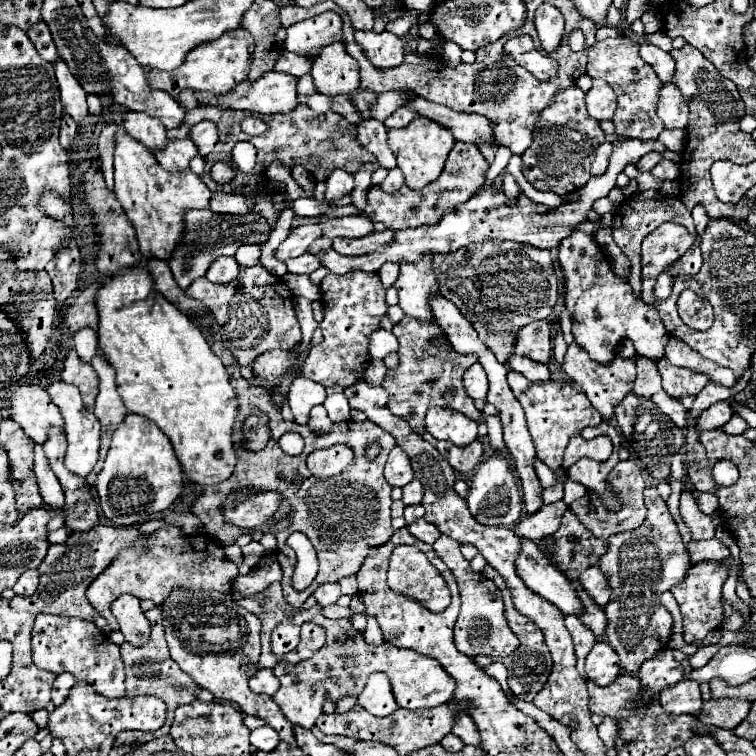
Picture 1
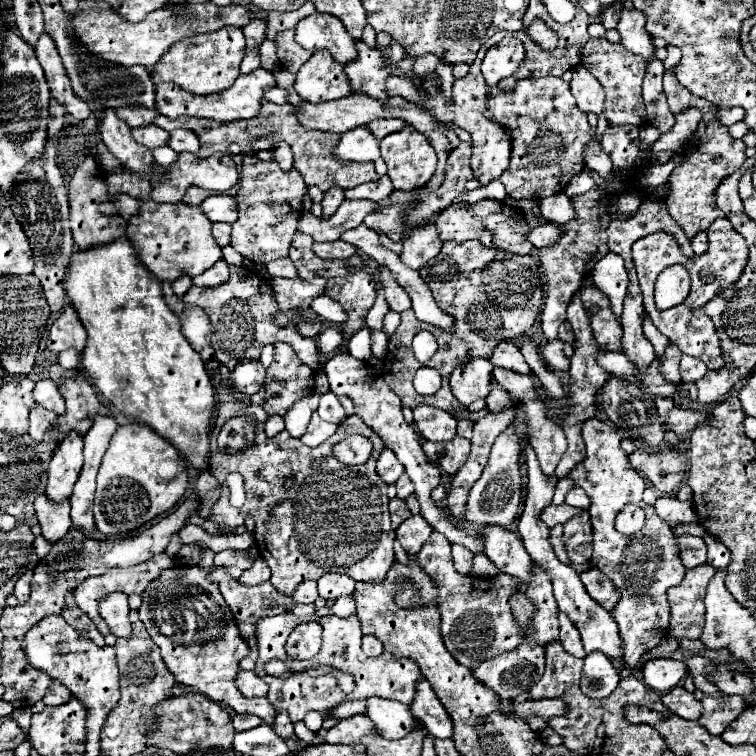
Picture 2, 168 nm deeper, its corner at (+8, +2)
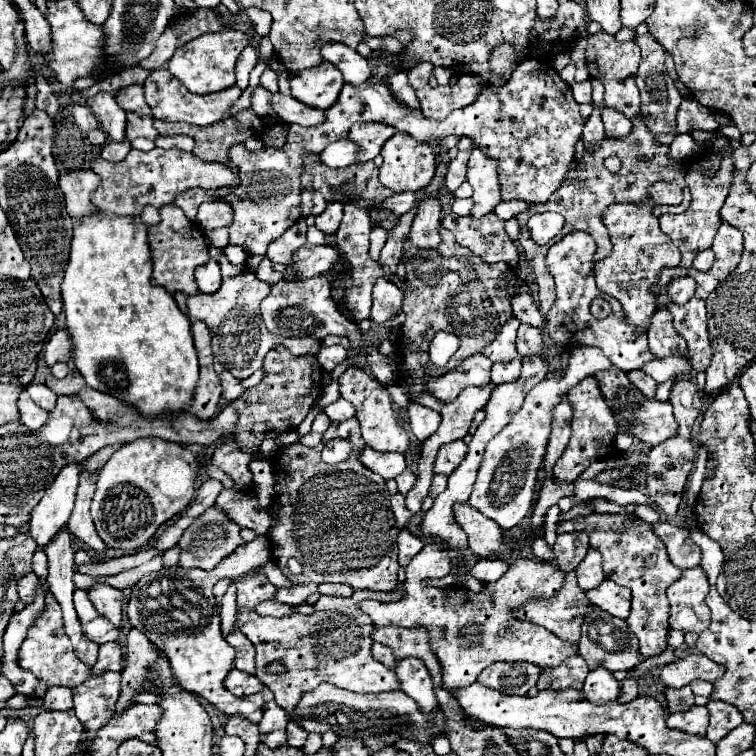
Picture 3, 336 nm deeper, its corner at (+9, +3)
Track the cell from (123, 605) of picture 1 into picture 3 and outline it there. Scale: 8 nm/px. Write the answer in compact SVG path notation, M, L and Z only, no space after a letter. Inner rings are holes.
M93 585L89 591L89 599L95 605L97 613L109 619L115 627L123 625L123 593L109 585Z

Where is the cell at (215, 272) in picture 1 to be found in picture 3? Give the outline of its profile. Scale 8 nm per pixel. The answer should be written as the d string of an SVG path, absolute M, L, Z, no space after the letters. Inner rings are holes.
M209 259L205 265L197 267L195 281L199 285L201 293L215 293L221 287L221 271L219 263L215 259Z

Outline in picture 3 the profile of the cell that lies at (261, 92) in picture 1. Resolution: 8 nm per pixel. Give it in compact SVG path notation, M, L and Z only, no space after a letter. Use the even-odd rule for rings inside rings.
M155 69L149 73L149 77L145 79L145 101L151 107L151 115L163 121L185 121L185 123L193 123L193 125L213 125L217 121L221 121L225 117L225 113L231 111L231 107L239 101L241 97L241 89L237 85L217 91L217 93L209 93L209 95L193 95L187 93L185 87L181 83L177 83L175 77L171 77L171 73L167 69Z

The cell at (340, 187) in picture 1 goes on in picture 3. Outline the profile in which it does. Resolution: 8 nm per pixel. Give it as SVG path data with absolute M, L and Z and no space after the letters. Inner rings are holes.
M327 203L325 211L315 217L315 225L323 233L335 233L341 223L341 217L343 217L343 205L341 203Z

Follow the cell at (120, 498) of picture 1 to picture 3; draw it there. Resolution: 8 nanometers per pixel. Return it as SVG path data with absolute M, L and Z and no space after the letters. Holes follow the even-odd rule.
M135 439L115 451L99 471L97 491L91 501L91 517L107 547L133 553L147 545L157 527L181 513L195 493L197 461L179 443L163 439Z

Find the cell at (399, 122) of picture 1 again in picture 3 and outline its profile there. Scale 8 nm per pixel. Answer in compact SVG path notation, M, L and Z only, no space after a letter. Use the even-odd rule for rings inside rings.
M357 123L355 127L349 129L349 139L357 141L361 145L361 153L359 153L359 163L369 161L373 157L379 155L383 143L393 137L397 131L391 125L385 123Z

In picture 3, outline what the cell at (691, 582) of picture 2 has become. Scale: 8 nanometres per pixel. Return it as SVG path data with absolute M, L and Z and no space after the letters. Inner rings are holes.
M703 567L683 571L683 575L667 589L667 599L671 603L671 629L679 629L683 633L701 633L707 629L711 623L711 613L705 605L707 591L709 583Z

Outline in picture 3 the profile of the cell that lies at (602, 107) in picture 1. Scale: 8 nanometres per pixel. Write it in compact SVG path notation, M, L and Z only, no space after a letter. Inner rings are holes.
M581 81L581 83L573 83L573 97L577 103L591 103L591 81Z

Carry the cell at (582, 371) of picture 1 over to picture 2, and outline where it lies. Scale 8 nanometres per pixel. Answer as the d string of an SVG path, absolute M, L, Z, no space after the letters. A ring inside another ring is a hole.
M560 338L556 340L548 340L540 344L540 354L544 358L544 362L556 370L556 372L568 372L568 364L572 358L572 344L562 342Z

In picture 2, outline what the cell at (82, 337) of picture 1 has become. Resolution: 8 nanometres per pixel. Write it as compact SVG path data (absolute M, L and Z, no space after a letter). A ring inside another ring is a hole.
M64 350L58 354L58 364L64 368L64 370L70 370L70 368L76 368L80 362L80 354L78 352L72 352L72 350Z

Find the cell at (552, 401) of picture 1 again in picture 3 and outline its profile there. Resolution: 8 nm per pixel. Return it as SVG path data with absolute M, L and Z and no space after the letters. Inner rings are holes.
M515 357L509 363L495 363L491 369L491 381L493 383L511 383L515 379L519 379L519 371L521 371L521 357Z

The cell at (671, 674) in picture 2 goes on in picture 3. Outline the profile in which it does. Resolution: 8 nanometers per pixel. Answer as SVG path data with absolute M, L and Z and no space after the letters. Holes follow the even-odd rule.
M687 655L671 665L665 665L661 669L661 683L665 687L685 687L693 679L703 679L709 683L715 683L715 679L723 677L725 667L711 661L705 655Z

